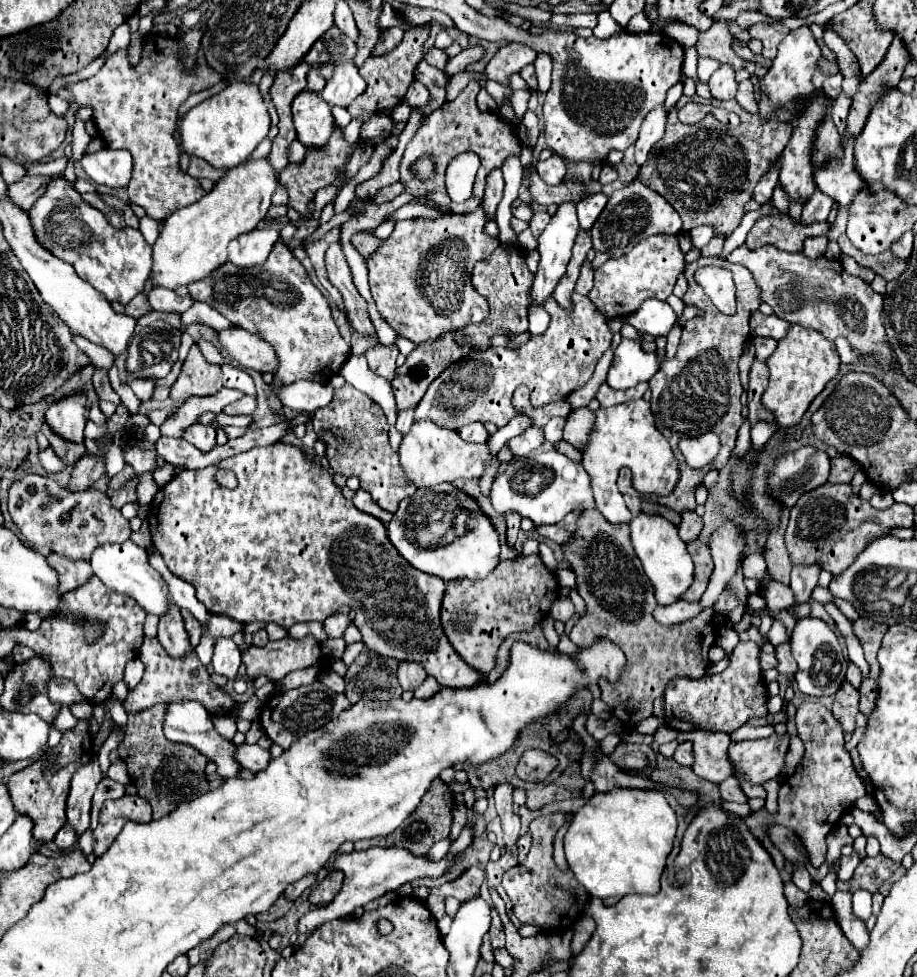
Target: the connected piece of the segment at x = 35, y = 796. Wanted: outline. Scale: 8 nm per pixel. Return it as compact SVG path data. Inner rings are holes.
M85 719L77 723L75 729L65 731L61 737L61 743L53 749L49 749L43 759L37 759L33 765L13 773L7 781L7 789L13 801L13 807L17 813L31 817L33 821L33 839L41 843L49 843L55 839L57 829L65 825L65 801L69 793L69 781L73 773L89 763L93 757L93 739L89 735L89 725Z

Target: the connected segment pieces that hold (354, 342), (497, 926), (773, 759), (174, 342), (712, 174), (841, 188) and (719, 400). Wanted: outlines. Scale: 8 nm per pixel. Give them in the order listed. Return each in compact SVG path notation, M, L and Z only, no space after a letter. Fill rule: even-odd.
M353 331L350 341L351 353L361 353L364 354L367 349L374 346L374 342L371 339L376 339L372 337L364 337L357 332Z
M495 908L491 909L491 927L489 931L492 949L500 949L505 946L505 933L499 914Z
M787 733L785 735L771 735L771 737L759 739L759 741L731 743L729 749L727 749L727 757L729 757L729 763L733 767L733 775L739 779L739 785L741 785L741 779L751 781L755 785L761 785L769 779L779 777L781 767L783 767L783 757L787 753L787 745L789 745L789 735Z
M157 321L155 325L149 325L141 329L137 335L131 337L129 349L127 349L127 359L125 359L125 371L127 377L135 379L161 379L171 371L171 365L177 361L177 349L181 343L181 331Z
M677 109L669 113L669 121L665 127L665 135L661 141L655 143L655 147L649 153L649 161L639 169L637 177L643 185L657 191L661 197L665 197L673 209L683 219L683 231L691 231L699 225L709 225L715 229L715 235L729 237L741 223L745 215L745 205L749 199L753 199L753 189L759 183L759 179L767 173L767 169L781 157L785 145L791 139L791 125L785 125L781 121L763 121L759 117L757 125L753 127L753 133L743 133L743 129L733 129L729 125L719 123L713 117L707 117L699 125L683 125L677 121Z
M849 139L843 159L831 157L823 167L815 167L813 171L817 189L835 199L839 205L849 205L849 201L853 201L853 195L857 195L863 185L863 179L855 171L853 152L854 140Z
M699 259L687 267L685 277L689 281L689 289L687 289L683 301L695 303L699 309L705 309L705 313L683 325L683 335L681 335L681 343L677 347L675 357L667 359L665 365L659 367L655 377L649 379L649 387L653 391L651 409L655 415L655 425L665 435L665 439L671 443L671 449L673 449L673 453L679 461L679 469L681 469L681 479L677 483L677 489L669 497L655 498L654 501L677 511L677 513L695 511L695 487L703 481L703 477L709 469L723 469L729 461L729 453L735 447L737 431L743 423L741 401L739 401L743 389L739 383L737 363L743 355L743 345L749 341L751 311L755 311L761 303L757 297L757 285L755 285L749 269L745 269L741 265L727 263L727 261L719 261L719 267L725 267L733 273L733 281L737 287L737 313L731 317L719 313L717 307L711 303L711 299L703 293L701 285L693 279L693 275L699 267L705 267L711 263L715 263L715 259ZM707 431L713 431L721 441L719 457L715 457L711 463L707 463L701 469L691 469L685 463L681 451L677 449L677 443L681 437L699 437Z

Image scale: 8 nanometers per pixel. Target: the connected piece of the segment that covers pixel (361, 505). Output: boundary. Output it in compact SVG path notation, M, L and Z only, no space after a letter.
M359 489L359 491L355 493L355 497L353 497L353 505L355 505L359 511L363 511L363 513L367 513L367 515L371 515L371 517L383 521L383 523L389 523L391 517L393 517L391 513L385 513L379 505L375 505L373 499L369 497L369 493L365 493L363 489Z

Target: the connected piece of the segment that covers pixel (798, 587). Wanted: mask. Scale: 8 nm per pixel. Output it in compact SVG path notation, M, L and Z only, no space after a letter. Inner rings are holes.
M795 565L791 571L791 591L795 595L793 605L803 605L809 603L811 591L815 589L819 579L819 571L815 565Z

